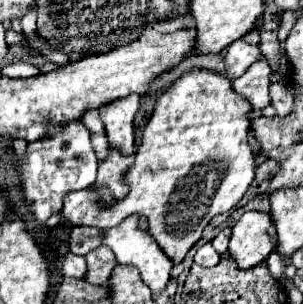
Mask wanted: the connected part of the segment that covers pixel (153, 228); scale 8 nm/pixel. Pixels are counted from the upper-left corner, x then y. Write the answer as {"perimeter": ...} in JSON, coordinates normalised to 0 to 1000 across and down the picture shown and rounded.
{"perimeter":[[[637,227],[604,240],[551,286],[551,299],[512,339],[512,365],[472,431],[465,477],[446,503],[446,536],[413,576],[413,602],[432,615],[426,641],[406,661],[333,688],[307,622],[228,635],[201,688],[208,727],[234,747],[380,747],[419,707],[485,707],[492,766],[578,872],[597,865],[624,819],[670,780],[670,753],[690,740],[690,727],[710,707],[769,688],[802,655],[815,615],[842,582],[842,510],[822,484],[828,365],[828,339],[769,299],[756,253],[683,227]]]}

